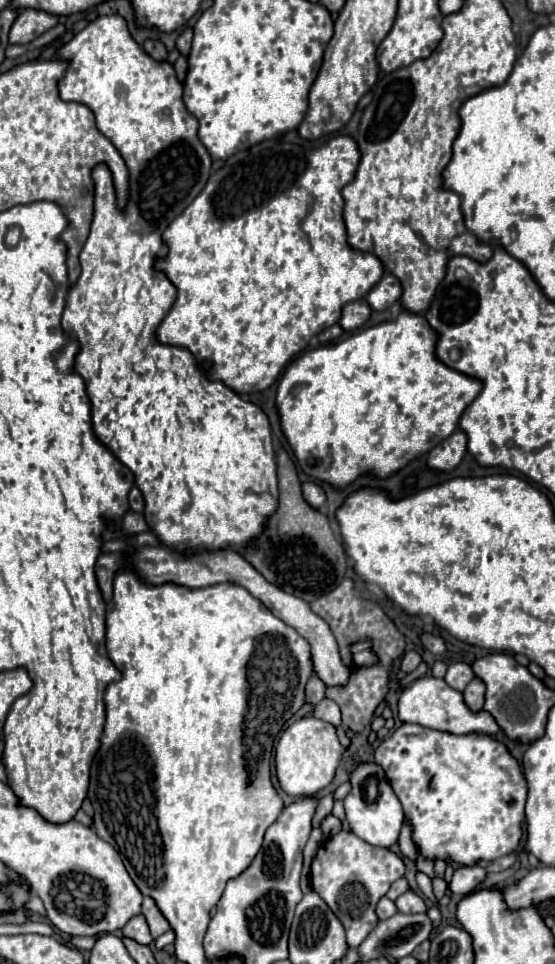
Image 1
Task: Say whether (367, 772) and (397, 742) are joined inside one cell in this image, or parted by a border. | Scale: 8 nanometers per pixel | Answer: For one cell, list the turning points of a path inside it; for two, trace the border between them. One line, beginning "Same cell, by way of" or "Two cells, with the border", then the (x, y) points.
Two cells, with the border (375, 761), (384, 770), (386, 779), (388, 779), (394, 793), (400, 799), (400, 803), (404, 808), (405, 822)

